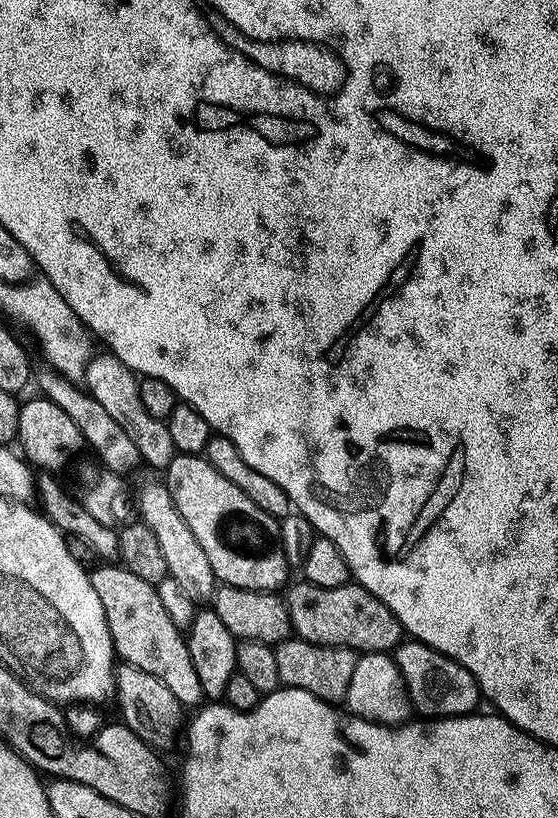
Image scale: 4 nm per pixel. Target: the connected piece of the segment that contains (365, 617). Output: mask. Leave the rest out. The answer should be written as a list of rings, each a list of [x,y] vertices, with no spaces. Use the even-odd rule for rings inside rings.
[[[301,579],[299,583],[289,583],[286,588],[286,603],[292,631],[299,639],[311,644],[321,644],[323,648],[350,648],[357,654],[385,651],[384,616],[386,620],[386,609],[383,602],[374,598],[374,594],[370,594],[370,590],[366,590],[362,585],[355,582],[333,588],[314,586],[306,579]]]

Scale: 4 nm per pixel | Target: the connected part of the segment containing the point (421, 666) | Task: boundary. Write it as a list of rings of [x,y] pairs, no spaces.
[[[408,638],[405,641],[405,644],[397,646],[396,652],[394,651],[394,659],[404,679],[404,689],[408,691],[408,697],[412,699],[412,707],[419,715],[421,712],[421,717],[447,718],[450,716],[466,716],[475,713],[479,709],[476,707],[482,704],[480,687],[474,678],[474,674],[470,674],[470,670],[466,670],[466,666],[462,666],[454,658],[450,658],[430,646],[426,646],[421,640]]]

